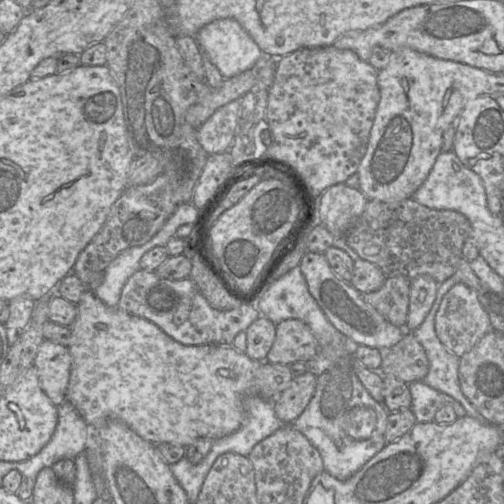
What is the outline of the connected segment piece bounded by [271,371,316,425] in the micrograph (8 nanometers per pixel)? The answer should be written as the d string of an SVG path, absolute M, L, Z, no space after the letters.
M310 372L293 377L289 386L273 401L276 416L285 425L292 424L308 406L316 388L316 377Z

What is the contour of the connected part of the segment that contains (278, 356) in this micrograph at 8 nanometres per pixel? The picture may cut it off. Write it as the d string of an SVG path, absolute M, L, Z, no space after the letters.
M287 319L276 324L276 334L266 361L290 365L308 362L317 352L318 342L310 327L298 319Z

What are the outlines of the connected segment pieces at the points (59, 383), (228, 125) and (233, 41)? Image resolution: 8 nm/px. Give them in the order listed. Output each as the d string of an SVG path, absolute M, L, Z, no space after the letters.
M44 339L33 366L44 393L56 407L60 406L66 400L70 378L71 355L68 347Z
M241 100L232 101L219 109L198 128L198 141L208 155L226 152L239 129Z
M230 18L205 25L197 33L196 41L225 79L251 69L263 57L248 32Z

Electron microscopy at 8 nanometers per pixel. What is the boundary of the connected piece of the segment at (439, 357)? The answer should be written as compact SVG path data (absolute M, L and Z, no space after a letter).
M453 275L451 278L445 280L438 286L437 296L432 305L431 310L429 311L428 315L426 316L422 324L413 331L413 335L424 348L429 361L429 371L422 380L422 382L442 393L445 393L453 397L463 406L468 416L473 417L479 421L486 421L482 417L482 415L477 411L477 409L470 403L470 401L464 396L461 390L458 377L460 357L455 355L441 343L435 331L435 315L440 306L440 303L444 295L446 295L449 292L449 290L452 287L454 287L458 282L458 279Z

